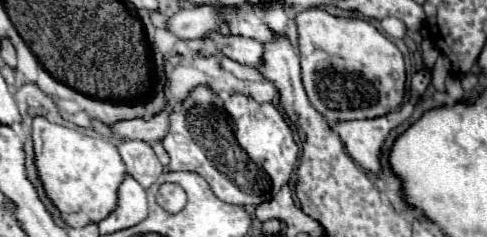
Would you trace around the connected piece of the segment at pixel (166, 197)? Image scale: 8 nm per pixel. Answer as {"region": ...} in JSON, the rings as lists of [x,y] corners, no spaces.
{"region":[[[163,184],[163,186],[159,188],[157,200],[159,200],[159,204],[161,204],[167,212],[173,212],[173,214],[179,212],[179,210],[185,206],[185,202],[187,202],[185,192],[183,192],[181,186],[177,186],[177,184]]]}

